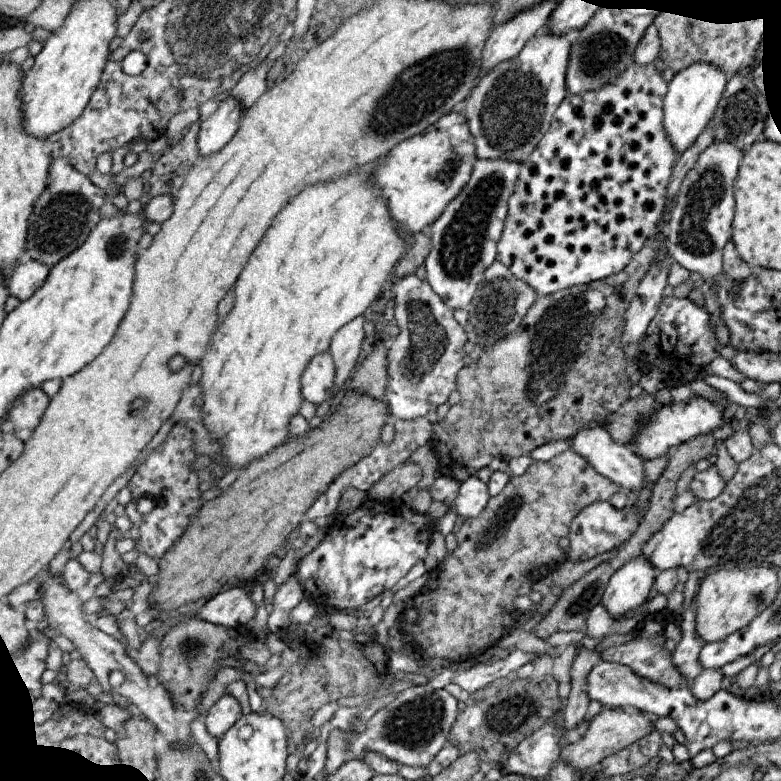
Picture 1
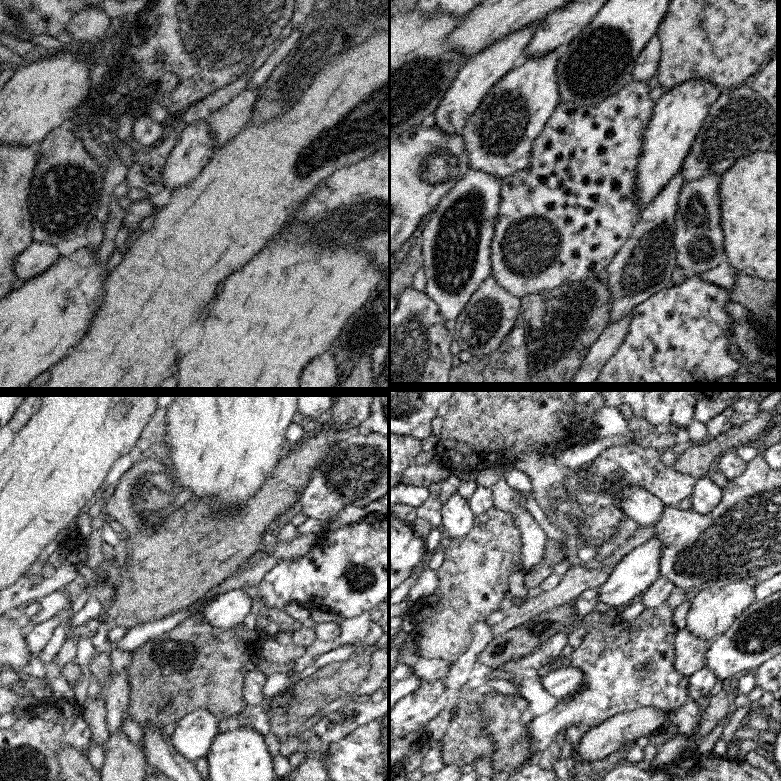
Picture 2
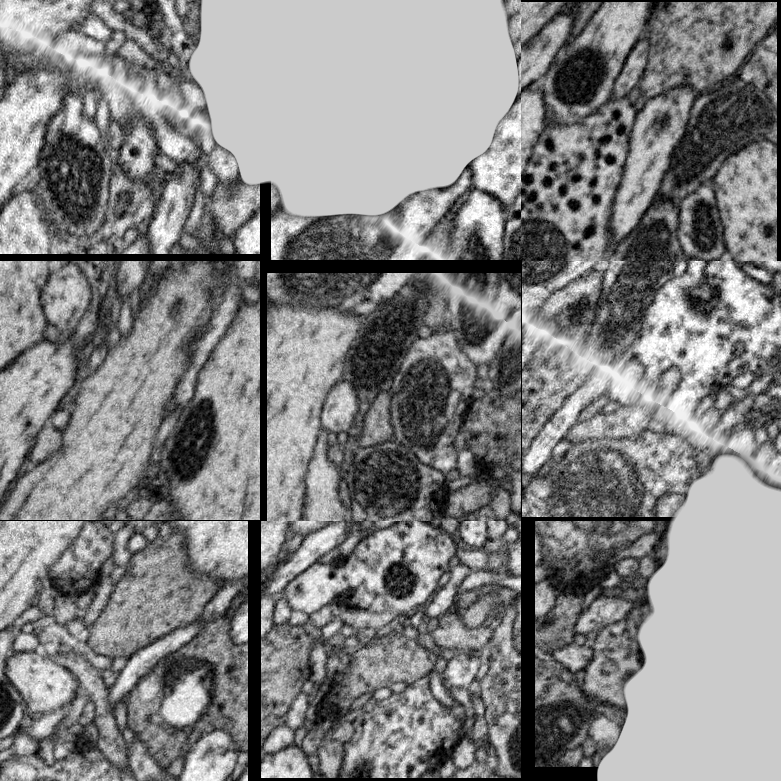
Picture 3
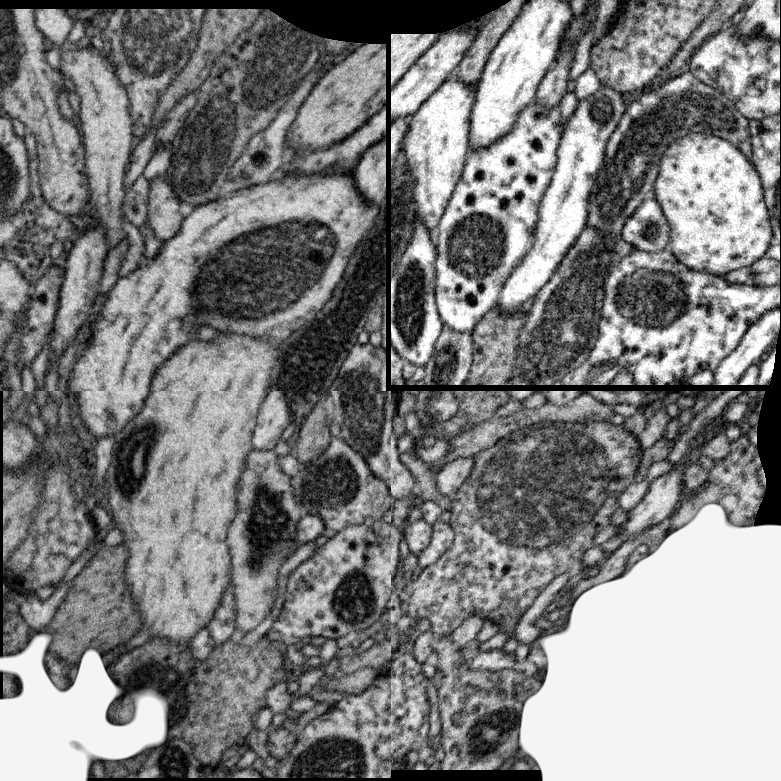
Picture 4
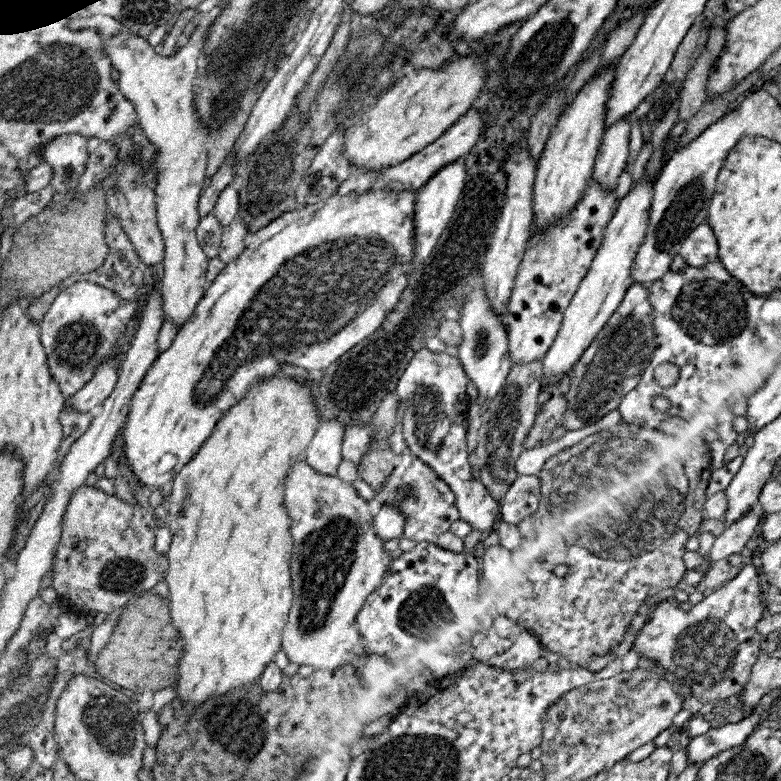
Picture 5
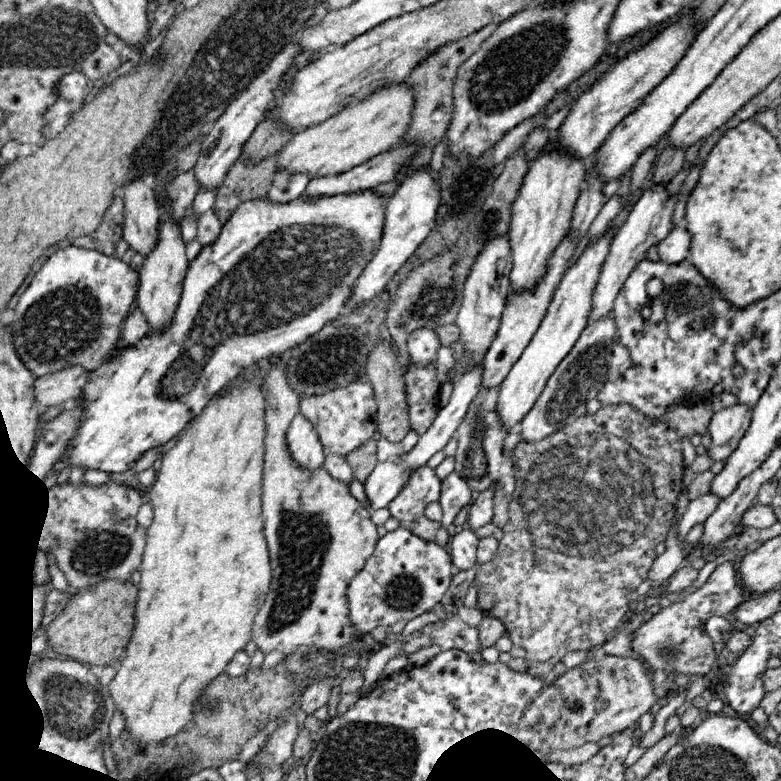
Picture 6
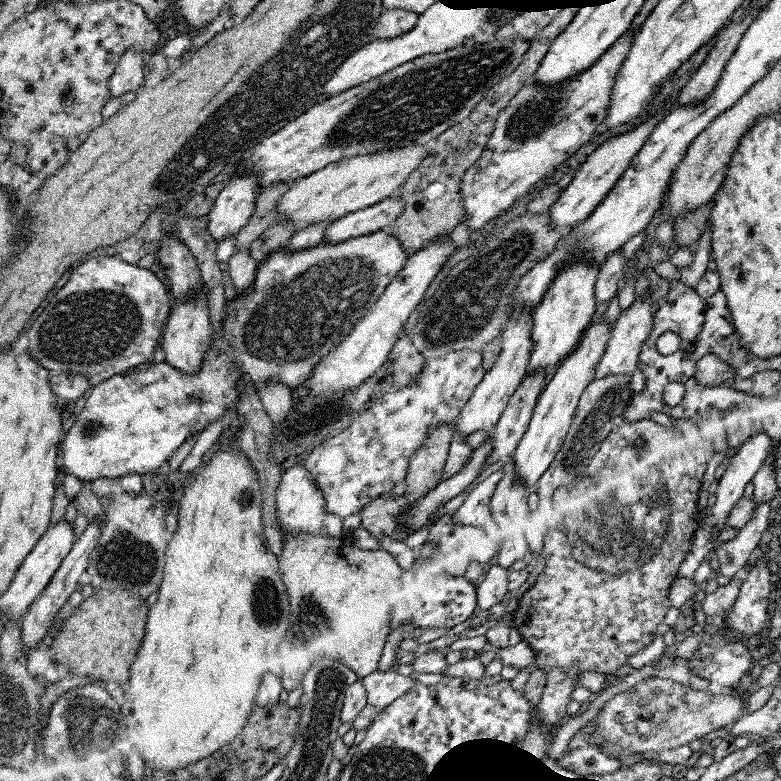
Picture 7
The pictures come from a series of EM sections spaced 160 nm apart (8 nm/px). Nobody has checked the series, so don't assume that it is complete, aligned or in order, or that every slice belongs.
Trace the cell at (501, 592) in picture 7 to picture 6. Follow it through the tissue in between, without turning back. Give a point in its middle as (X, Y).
(465, 545)

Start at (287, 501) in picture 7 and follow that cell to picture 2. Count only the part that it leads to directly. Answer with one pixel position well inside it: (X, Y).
(320, 381)

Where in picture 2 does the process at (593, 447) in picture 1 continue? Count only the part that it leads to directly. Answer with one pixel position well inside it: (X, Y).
(638, 503)

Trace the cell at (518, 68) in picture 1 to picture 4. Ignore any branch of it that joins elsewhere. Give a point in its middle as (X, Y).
(437, 146)

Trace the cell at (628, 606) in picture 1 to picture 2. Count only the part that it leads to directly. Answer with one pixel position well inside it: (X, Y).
(641, 568)

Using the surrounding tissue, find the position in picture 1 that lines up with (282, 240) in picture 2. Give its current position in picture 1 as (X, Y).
(285, 247)

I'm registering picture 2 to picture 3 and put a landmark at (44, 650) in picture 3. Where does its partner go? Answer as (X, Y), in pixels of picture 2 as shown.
(31, 628)

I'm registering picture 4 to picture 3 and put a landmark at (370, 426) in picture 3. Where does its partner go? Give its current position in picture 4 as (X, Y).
(311, 421)

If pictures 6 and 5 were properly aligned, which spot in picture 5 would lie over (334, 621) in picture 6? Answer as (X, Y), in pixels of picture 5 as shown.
(360, 645)

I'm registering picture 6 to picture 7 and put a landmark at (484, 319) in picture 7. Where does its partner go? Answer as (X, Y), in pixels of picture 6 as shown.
(447, 307)

